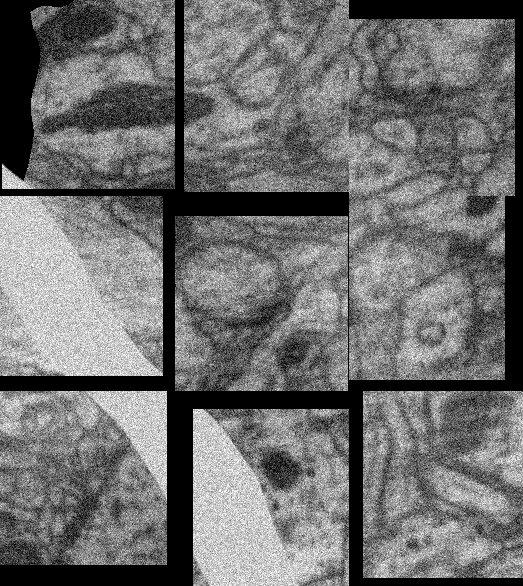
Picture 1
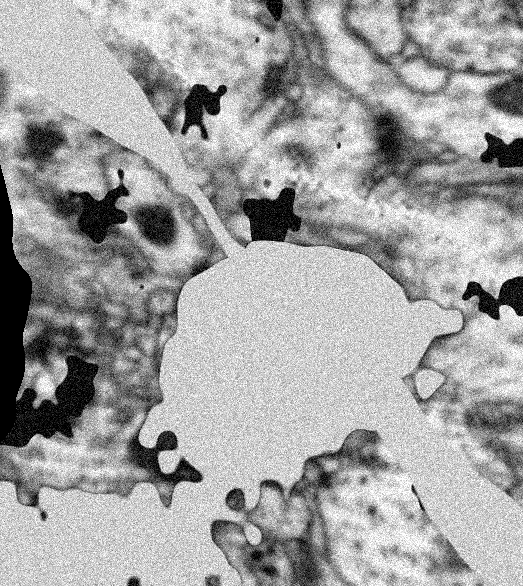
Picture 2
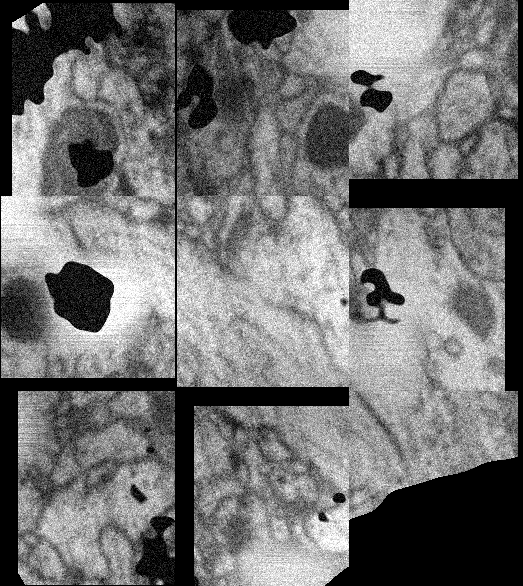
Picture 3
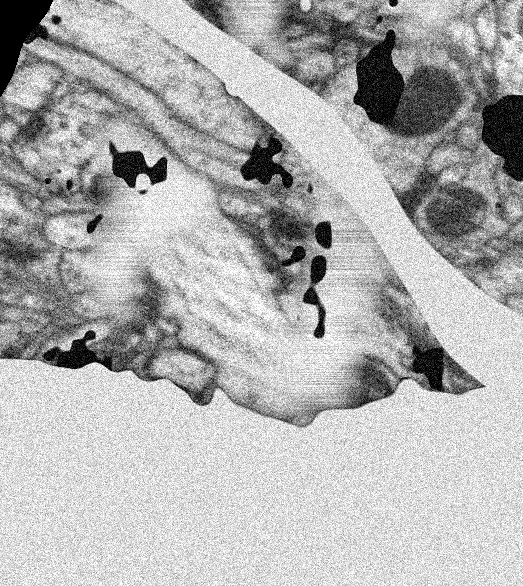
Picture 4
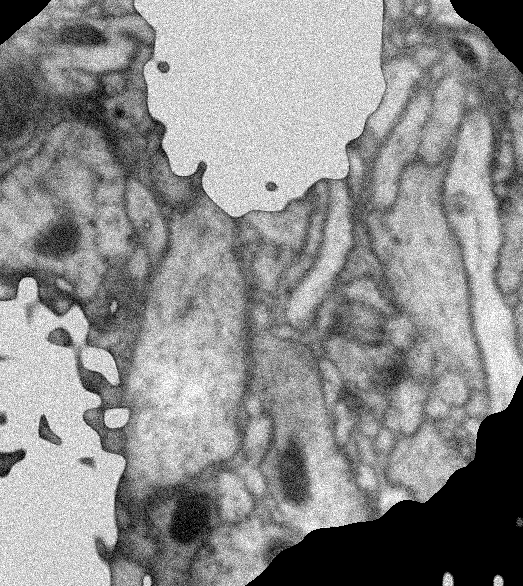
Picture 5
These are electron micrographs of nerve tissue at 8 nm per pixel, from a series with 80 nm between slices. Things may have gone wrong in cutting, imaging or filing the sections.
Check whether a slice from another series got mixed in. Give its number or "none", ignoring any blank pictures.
5

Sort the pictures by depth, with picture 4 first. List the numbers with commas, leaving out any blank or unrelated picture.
4, 3, 2, 1

